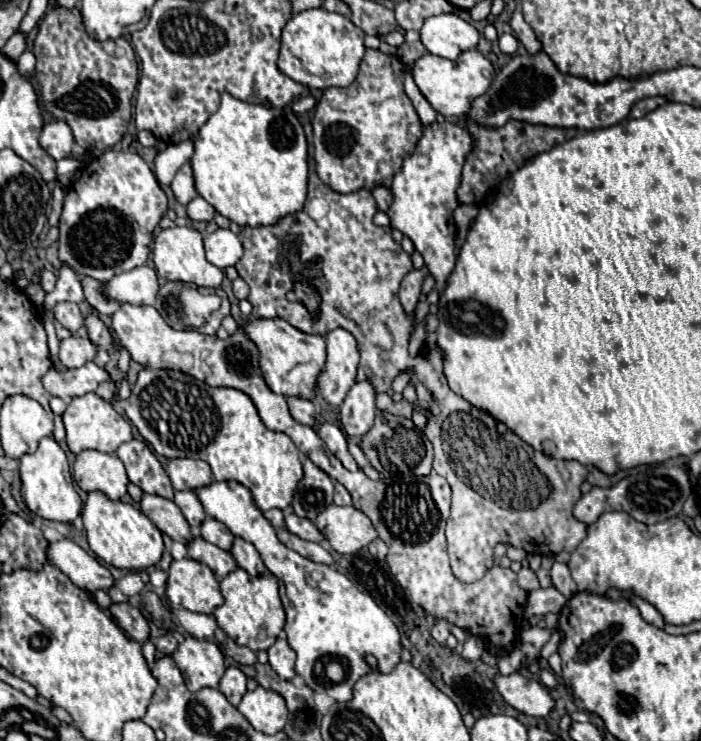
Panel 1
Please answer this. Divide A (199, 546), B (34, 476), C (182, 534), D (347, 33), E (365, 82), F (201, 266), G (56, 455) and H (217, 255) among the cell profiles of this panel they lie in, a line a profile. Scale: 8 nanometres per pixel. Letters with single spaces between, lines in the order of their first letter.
A
B G
C
D
E
F
H

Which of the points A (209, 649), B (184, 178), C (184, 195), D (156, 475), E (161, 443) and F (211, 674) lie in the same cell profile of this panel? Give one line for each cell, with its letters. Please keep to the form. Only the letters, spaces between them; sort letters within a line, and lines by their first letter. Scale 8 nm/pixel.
A F
B C
D
E

